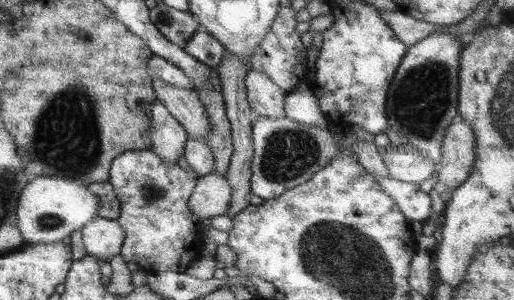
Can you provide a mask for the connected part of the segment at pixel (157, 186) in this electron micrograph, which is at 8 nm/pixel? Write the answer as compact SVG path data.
M152 149L126 151L112 160L108 182L114 187L115 196L120 201L120 213L115 220L126 233L119 255L127 263L134 262L143 271L154 274L163 271L184 273L192 262L201 257L204 238L199 231L200 219L190 211L188 205L197 181L198 176L184 170L178 163L174 165L170 161L162 161Z

